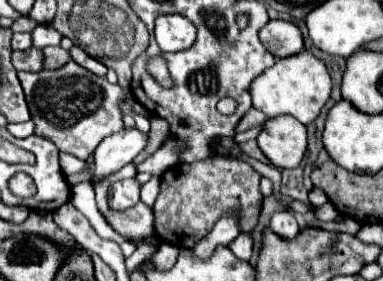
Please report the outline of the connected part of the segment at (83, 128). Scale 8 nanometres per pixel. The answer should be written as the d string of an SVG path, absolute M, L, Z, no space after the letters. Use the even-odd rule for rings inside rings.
M73 60L57 70L41 70L37 74L19 72L19 80L25 90L31 118L37 126L35 134L51 140L61 152L87 160L103 138L125 128L121 102L133 96L131 90L109 84L105 76L95 76Z

